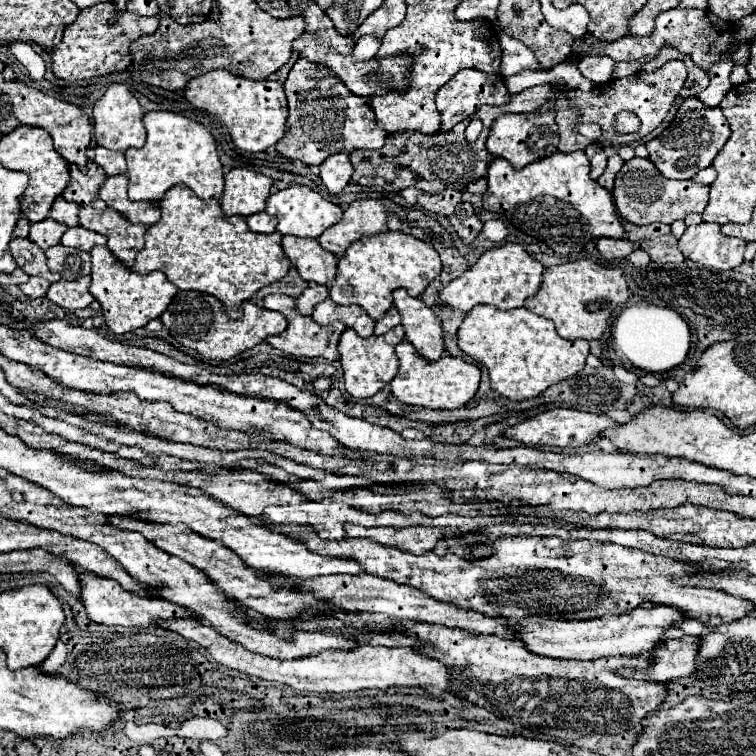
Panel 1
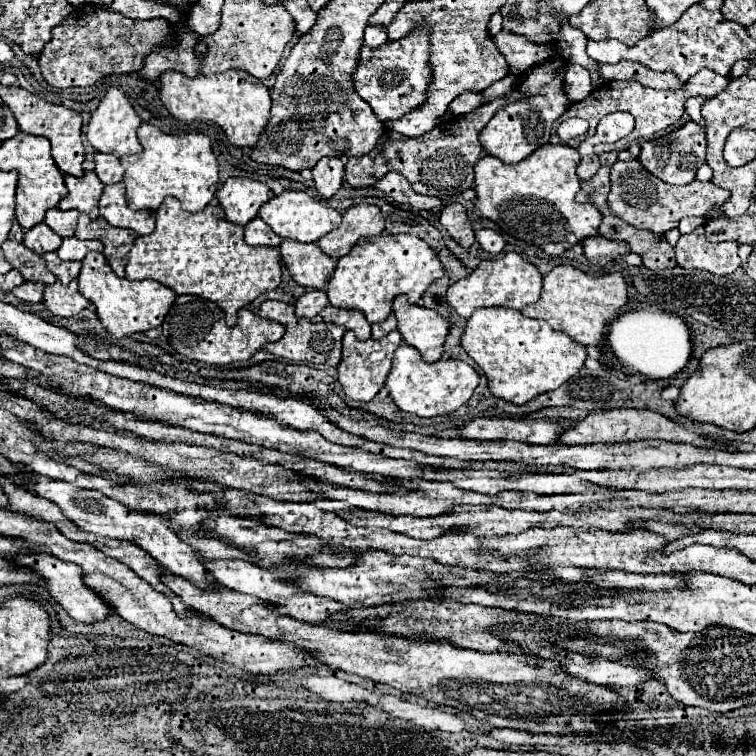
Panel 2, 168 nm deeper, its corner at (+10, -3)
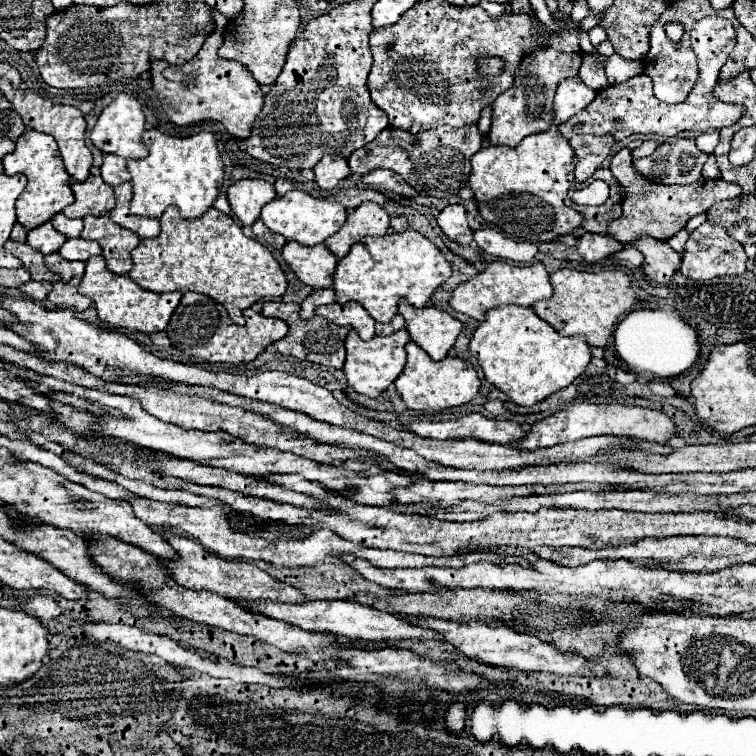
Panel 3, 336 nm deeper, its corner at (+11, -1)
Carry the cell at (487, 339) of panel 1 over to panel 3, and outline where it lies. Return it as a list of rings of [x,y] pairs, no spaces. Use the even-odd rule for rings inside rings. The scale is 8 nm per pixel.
[[[501,306],[487,312],[487,318],[473,332],[469,352],[477,358],[487,382],[505,392],[519,406],[533,406],[569,386],[591,362],[591,348],[585,336],[561,336],[533,308]]]

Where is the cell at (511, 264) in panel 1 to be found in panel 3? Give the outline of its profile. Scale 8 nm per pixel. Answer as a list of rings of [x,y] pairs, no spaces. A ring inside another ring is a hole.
[[[505,260],[501,262],[491,262],[483,272],[473,276],[469,282],[461,284],[451,298],[451,306],[467,314],[479,322],[485,320],[487,310],[503,306],[503,304],[519,304],[519,306],[531,306],[537,300],[545,300],[553,296],[553,288],[549,282],[549,274],[541,262],[533,262],[529,266],[515,266]]]

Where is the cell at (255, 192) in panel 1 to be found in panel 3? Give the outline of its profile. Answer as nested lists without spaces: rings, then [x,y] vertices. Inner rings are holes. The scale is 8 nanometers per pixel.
[[[239,180],[227,190],[233,216],[243,226],[253,226],[259,220],[261,208],[275,196],[275,188],[267,180]]]

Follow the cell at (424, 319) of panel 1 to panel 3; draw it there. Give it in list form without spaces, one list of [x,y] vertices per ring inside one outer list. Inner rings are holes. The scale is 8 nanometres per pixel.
[[[401,300],[399,314],[407,322],[407,332],[411,340],[417,342],[433,360],[441,360],[447,356],[451,346],[455,344],[463,324],[449,316],[447,312],[429,308],[413,308],[407,300]]]

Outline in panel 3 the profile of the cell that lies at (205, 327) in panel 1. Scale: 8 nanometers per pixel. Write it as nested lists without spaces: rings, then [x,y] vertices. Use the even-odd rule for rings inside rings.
[[[187,292],[181,298],[181,304],[173,312],[171,322],[165,328],[171,344],[181,352],[207,362],[229,362],[229,364],[249,364],[269,344],[285,338],[287,330],[289,328],[283,320],[265,318],[263,314],[257,314],[251,308],[247,310],[247,324],[237,326],[235,322],[231,322],[227,310],[219,302],[197,292]]]

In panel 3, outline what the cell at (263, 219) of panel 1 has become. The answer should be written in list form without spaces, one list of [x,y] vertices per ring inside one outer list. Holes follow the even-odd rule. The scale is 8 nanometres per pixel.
[[[257,220],[253,226],[251,226],[251,230],[253,230],[253,234],[255,234],[255,238],[259,240],[259,242],[263,242],[263,244],[267,244],[267,246],[273,246],[273,248],[283,248],[285,246],[285,238],[283,236],[279,236],[279,234],[275,234],[275,232],[271,232],[261,220]]]

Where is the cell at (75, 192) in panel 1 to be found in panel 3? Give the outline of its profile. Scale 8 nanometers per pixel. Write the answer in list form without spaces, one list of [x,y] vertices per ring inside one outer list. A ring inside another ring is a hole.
[[[89,176],[85,182],[73,182],[71,188],[75,194],[75,202],[63,210],[67,218],[83,218],[89,214],[99,216],[113,210],[113,186],[105,184],[101,176]]]

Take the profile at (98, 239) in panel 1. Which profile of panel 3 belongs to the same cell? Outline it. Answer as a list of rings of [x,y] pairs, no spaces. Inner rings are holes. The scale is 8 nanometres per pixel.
[[[69,238],[59,254],[65,258],[65,260],[89,260],[91,256],[97,256],[101,254],[101,246],[93,240],[83,240],[83,238]]]

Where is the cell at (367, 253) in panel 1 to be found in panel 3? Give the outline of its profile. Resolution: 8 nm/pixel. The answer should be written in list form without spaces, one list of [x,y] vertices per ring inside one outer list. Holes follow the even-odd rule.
[[[409,230],[353,244],[335,270],[335,296],[339,304],[351,300],[359,302],[375,322],[391,322],[397,314],[397,304],[401,298],[415,308],[425,308],[433,292],[449,276],[451,264],[445,260],[441,250],[419,232]]]

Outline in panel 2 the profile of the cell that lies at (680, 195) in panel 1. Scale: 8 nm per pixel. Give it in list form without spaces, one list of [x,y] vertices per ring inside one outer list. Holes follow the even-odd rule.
[[[638,160],[616,162],[610,172],[612,190],[608,194],[610,212],[634,228],[644,228],[656,234],[664,234],[670,228],[676,228],[684,216],[706,216],[708,210],[716,204],[726,202],[730,196],[726,190],[714,186],[712,182],[690,182],[686,186],[672,186],[654,178]]]

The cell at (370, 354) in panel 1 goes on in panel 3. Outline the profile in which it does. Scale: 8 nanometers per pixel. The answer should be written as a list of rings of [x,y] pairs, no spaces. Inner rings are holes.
[[[401,328],[399,332],[395,332],[391,336],[375,336],[369,342],[363,342],[357,336],[357,332],[351,330],[347,336],[347,342],[345,342],[347,360],[343,366],[349,386],[359,394],[377,398],[383,390],[389,388],[391,382],[395,382],[395,378],[405,368],[405,344],[407,342],[409,342],[409,332],[405,328]]]

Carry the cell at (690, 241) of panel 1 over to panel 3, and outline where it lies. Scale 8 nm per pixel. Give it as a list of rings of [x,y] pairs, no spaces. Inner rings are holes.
[[[701,224],[697,230],[691,232],[689,240],[687,240],[687,254],[681,260],[681,274],[689,280],[711,280],[715,276],[739,276],[747,270],[747,254],[743,250],[743,246],[733,240],[727,230],[721,224]]]

